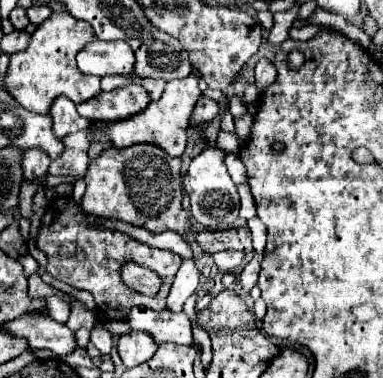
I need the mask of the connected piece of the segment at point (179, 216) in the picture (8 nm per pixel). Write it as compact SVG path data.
M136 143L126 149L104 149L92 163L86 173L86 193L82 197L82 209L98 215L102 219L120 219L148 231L160 233L166 229L178 231L182 237L190 231L188 227L188 213L182 209L182 157L168 155L162 147L154 143Z

